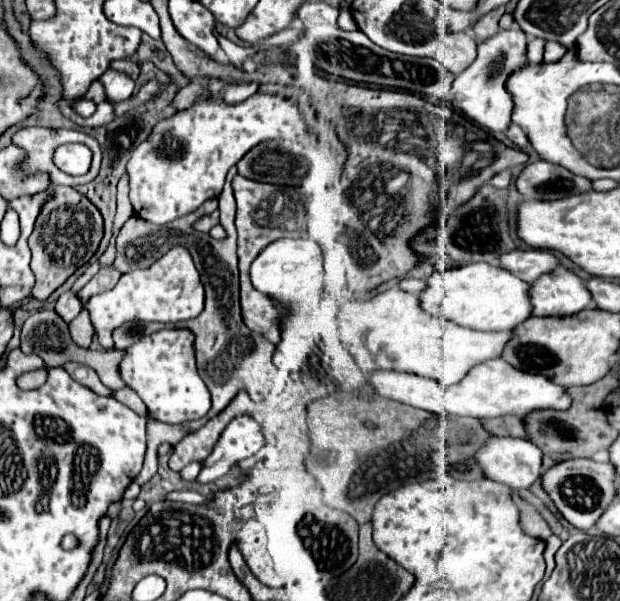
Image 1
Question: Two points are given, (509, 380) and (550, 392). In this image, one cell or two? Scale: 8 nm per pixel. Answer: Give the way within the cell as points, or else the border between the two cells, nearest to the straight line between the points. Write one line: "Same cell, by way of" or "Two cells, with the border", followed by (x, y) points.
Same cell, by way of (530, 387)

